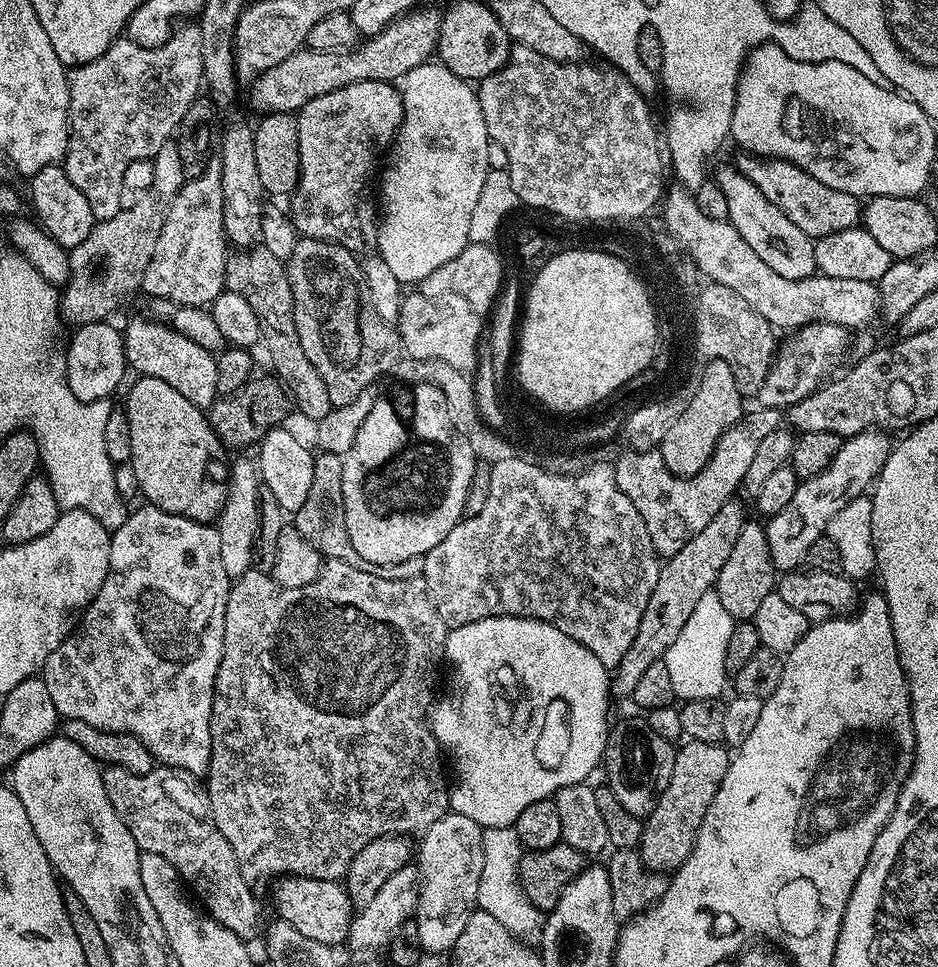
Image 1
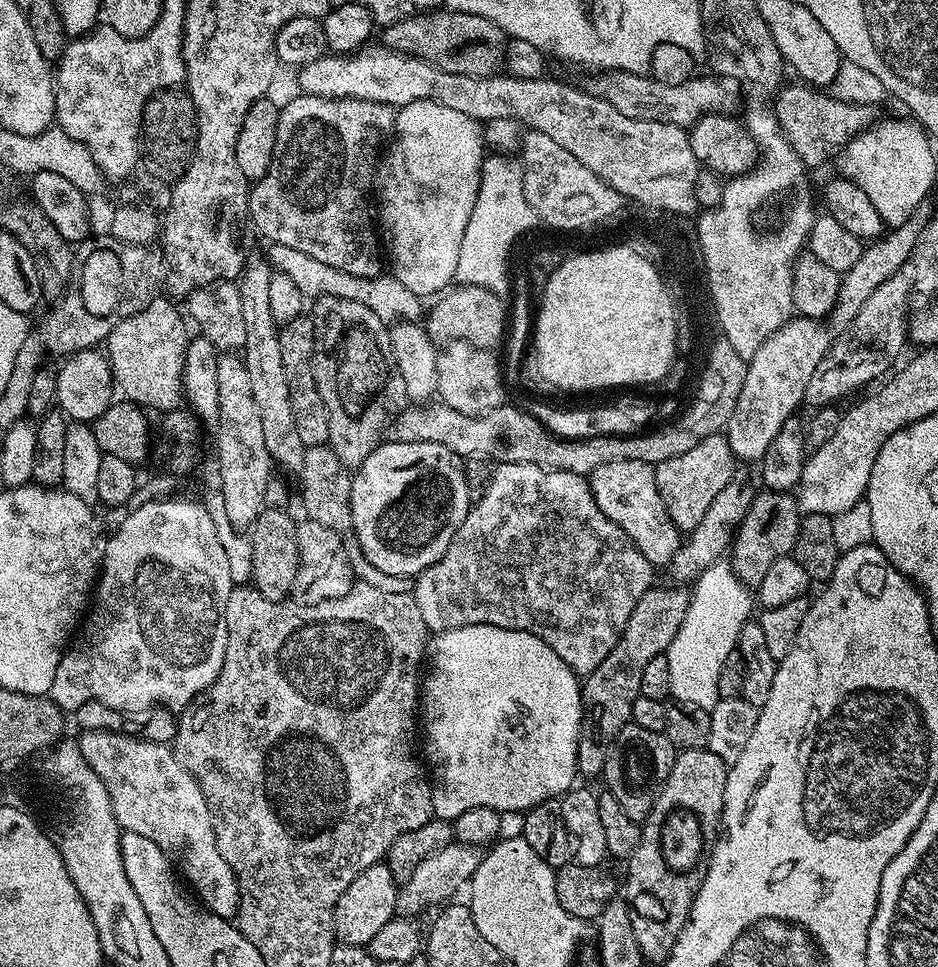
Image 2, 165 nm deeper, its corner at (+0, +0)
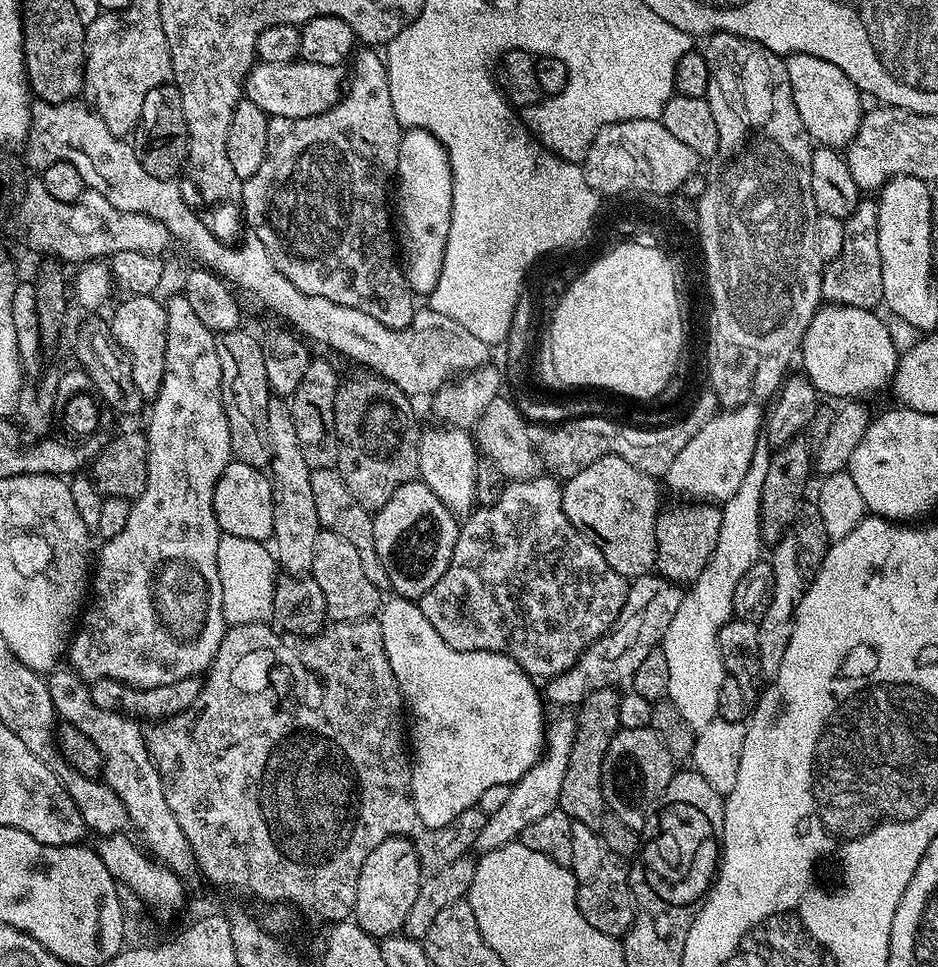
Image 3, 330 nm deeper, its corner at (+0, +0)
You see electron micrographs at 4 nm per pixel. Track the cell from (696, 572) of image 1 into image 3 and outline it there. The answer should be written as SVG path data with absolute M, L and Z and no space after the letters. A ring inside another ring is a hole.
M603 688L594 694L590 694L578 705L578 714L575 713L576 741L570 750L570 766L566 766L566 778L562 778L562 794L560 795L559 807L564 809L571 820L578 823L595 825L606 811L604 802L604 787L602 786L602 770L606 750L614 738L614 734L621 729L618 718L618 706L620 705L621 693L616 688Z

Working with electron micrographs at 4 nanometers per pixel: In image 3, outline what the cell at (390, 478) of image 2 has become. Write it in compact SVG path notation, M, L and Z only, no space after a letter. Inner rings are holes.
M419 479L398 486L392 497L375 513L373 519L374 550L392 580L391 591L407 600L420 597L446 574L454 554L460 524L452 511L440 501L438 494Z

